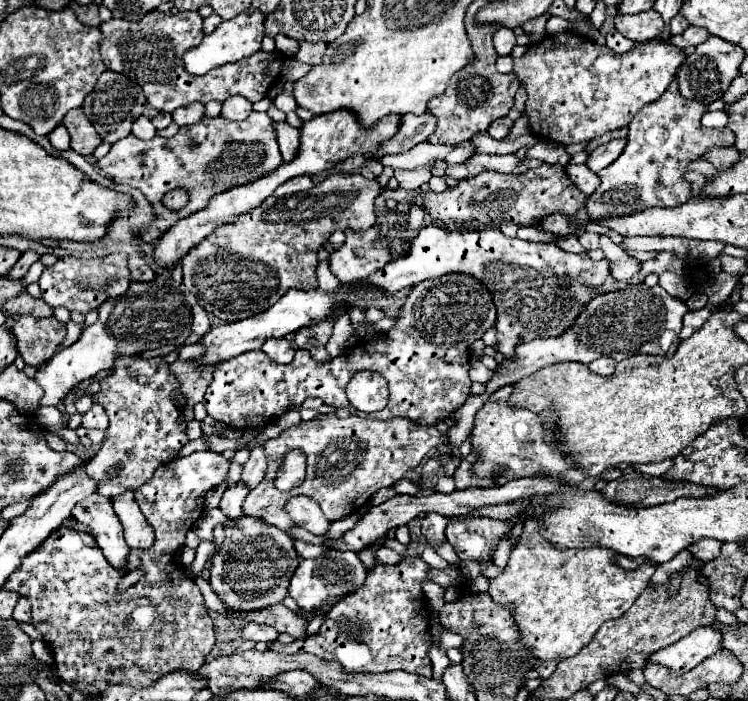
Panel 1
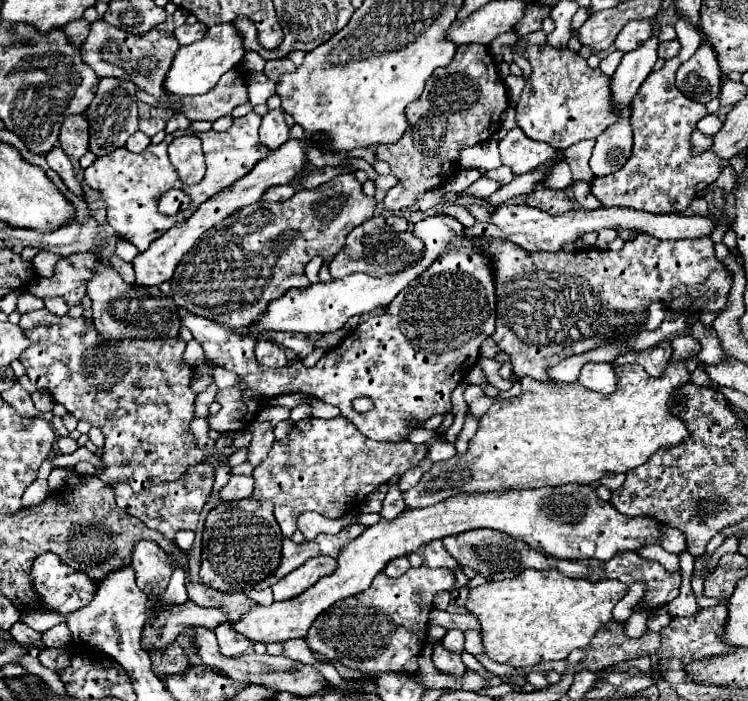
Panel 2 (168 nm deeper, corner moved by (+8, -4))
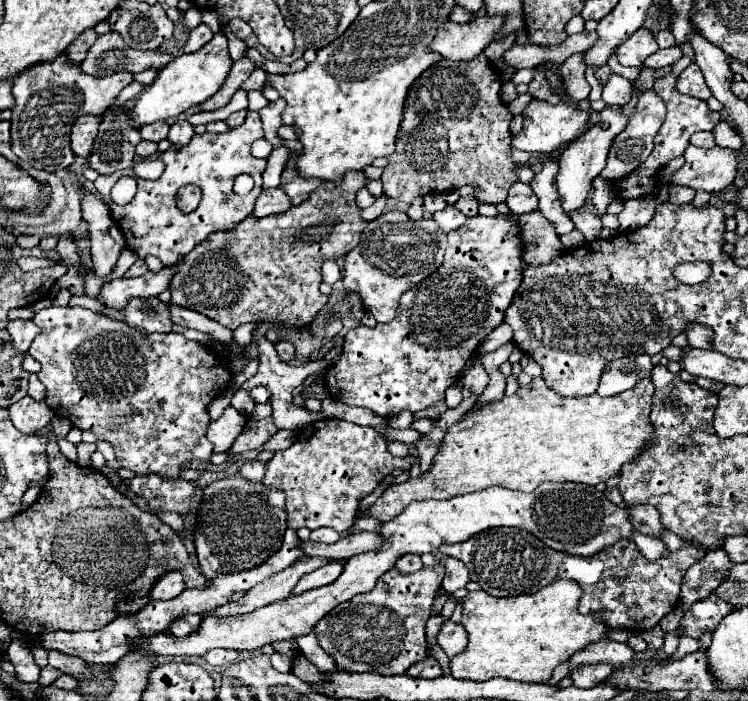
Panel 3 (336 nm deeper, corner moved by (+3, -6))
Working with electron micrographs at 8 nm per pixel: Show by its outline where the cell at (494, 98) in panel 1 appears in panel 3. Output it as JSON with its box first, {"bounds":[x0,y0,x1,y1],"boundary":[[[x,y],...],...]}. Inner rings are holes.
{"bounds":[382,54,518,206],"boundary":[[[480,54],[476,56],[474,60],[470,62],[454,62],[454,60],[440,60],[436,62],[436,66],[430,66],[430,70],[424,70],[424,74],[420,74],[420,78],[416,78],[416,82],[410,86],[408,90],[408,98],[406,98],[406,104],[404,104],[404,118],[400,122],[400,134],[396,138],[396,152],[392,156],[388,156],[388,166],[384,168],[382,172],[382,192],[392,198],[392,200],[398,200],[398,202],[404,202],[404,204],[410,204],[416,196],[426,196],[426,194],[442,194],[446,190],[456,190],[460,186],[474,186],[478,188],[476,192],[476,198],[480,204],[494,204],[498,206],[500,202],[506,200],[508,196],[508,190],[514,182],[518,182],[518,176],[514,172],[514,168],[518,166],[512,156],[510,156],[510,140],[512,140],[512,134],[510,134],[510,120],[512,120],[512,114],[510,110],[506,108],[506,104],[500,100],[500,74],[490,66],[490,60]]]}

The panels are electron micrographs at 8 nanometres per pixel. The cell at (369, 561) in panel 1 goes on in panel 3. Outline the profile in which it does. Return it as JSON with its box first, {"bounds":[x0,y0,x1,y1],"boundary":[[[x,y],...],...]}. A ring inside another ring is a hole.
{"bounds":[130,482,632,656],"boundary":[[[544,482],[542,486],[538,486],[534,492],[526,494],[526,492],[514,492],[508,488],[486,488],[482,492],[472,492],[466,496],[456,496],[450,500],[420,500],[420,502],[412,502],[402,514],[398,514],[396,518],[392,518],[390,522],[382,524],[380,534],[384,536],[384,544],[372,552],[364,552],[358,554],[354,558],[350,558],[344,564],[344,572],[340,574],[340,578],[328,586],[322,588],[314,588],[308,590],[306,594],[300,596],[290,596],[282,602],[274,602],[270,606],[264,606],[260,610],[254,610],[250,614],[240,614],[240,616],[228,616],[228,618],[218,618],[218,616],[206,616],[202,618],[200,626],[196,628],[196,632],[192,632],[186,638],[176,638],[172,634],[154,634],[148,638],[138,638],[136,644],[130,646],[130,650],[138,650],[142,654],[152,652],[154,656],[204,656],[208,650],[212,648],[230,648],[230,650],[258,650],[266,644],[272,644],[276,640],[290,640],[290,638],[298,638],[302,634],[308,634],[314,630],[316,622],[320,618],[324,618],[334,606],[350,600],[356,594],[368,592],[376,586],[376,580],[388,572],[396,560],[408,552],[414,554],[426,554],[426,552],[434,552],[438,550],[440,544],[458,544],[464,542],[468,538],[472,538],[474,534],[488,530],[488,528],[496,528],[496,526],[514,526],[514,528],[524,528],[532,534],[536,534],[536,538],[540,538],[546,546],[550,546],[552,550],[558,552],[568,552],[572,556],[592,556],[596,552],[600,552],[606,546],[612,546],[614,542],[618,542],[620,538],[632,538],[632,524],[628,520],[628,510],[622,506],[612,504],[610,500],[604,498],[604,494],[600,494],[594,486],[588,484],[552,484],[552,482]]]}

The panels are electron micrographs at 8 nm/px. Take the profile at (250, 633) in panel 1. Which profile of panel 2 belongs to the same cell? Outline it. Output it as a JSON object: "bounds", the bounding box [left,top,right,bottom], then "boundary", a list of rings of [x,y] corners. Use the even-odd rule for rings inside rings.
{"bounds":[215,622,253,656],"boundary":[[[229,622],[225,624],[219,624],[219,628],[215,628],[215,634],[217,634],[217,640],[219,640],[219,648],[225,656],[239,656],[243,654],[245,650],[249,650],[253,644],[251,640],[247,640],[245,636],[239,636]]]}

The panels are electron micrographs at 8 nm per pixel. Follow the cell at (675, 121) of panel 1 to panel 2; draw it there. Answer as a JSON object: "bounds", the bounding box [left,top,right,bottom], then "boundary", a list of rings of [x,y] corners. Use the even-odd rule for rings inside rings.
{"bounds":[591,16,721,214],"boundary":[[[677,16],[675,30],[677,40],[681,42],[681,52],[667,60],[661,70],[651,72],[641,84],[637,96],[633,98],[633,150],[627,164],[623,164],[619,172],[603,178],[593,178],[591,182],[591,192],[601,202],[601,206],[621,206],[653,214],[683,212],[697,196],[697,184],[703,182],[709,186],[717,180],[721,172],[721,158],[715,156],[713,150],[693,154],[691,146],[691,134],[695,132],[695,124],[707,114],[705,106],[685,98],[675,88],[677,68],[695,54],[701,44],[701,36],[697,28],[691,28],[691,24],[683,20],[683,16]]]}

